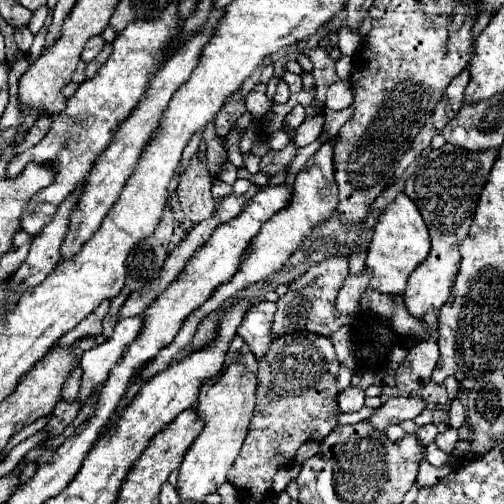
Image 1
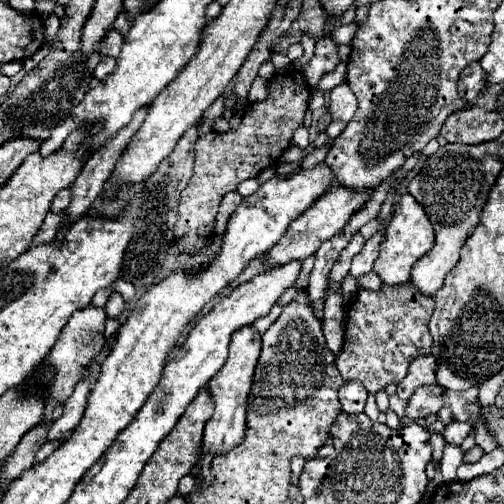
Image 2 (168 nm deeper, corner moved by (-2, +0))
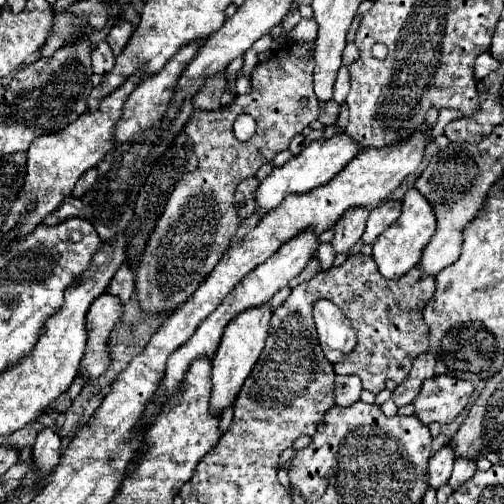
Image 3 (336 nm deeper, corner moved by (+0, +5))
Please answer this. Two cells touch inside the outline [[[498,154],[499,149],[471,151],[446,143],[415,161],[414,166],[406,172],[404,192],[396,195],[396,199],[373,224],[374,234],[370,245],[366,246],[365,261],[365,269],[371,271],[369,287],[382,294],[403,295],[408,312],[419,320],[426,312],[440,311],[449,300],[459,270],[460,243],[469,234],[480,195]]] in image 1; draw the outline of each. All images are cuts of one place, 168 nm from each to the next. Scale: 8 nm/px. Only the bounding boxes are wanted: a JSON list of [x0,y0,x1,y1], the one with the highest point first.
[[403,143,499,320],[365,193,431,295]]

